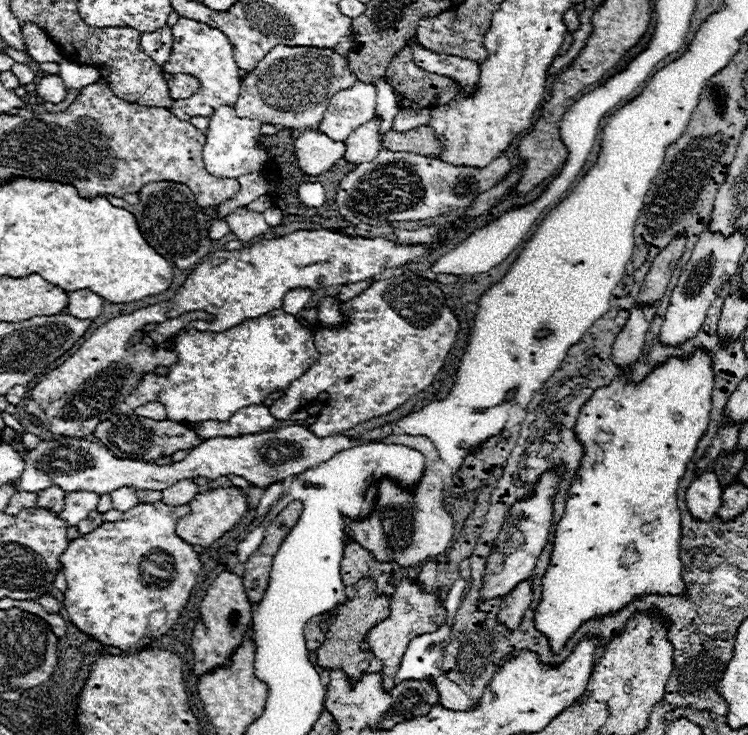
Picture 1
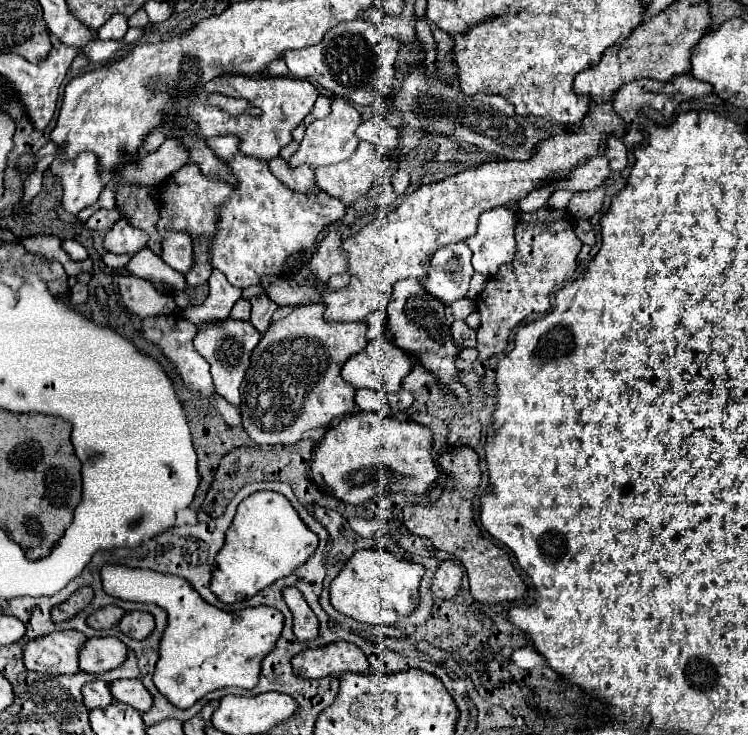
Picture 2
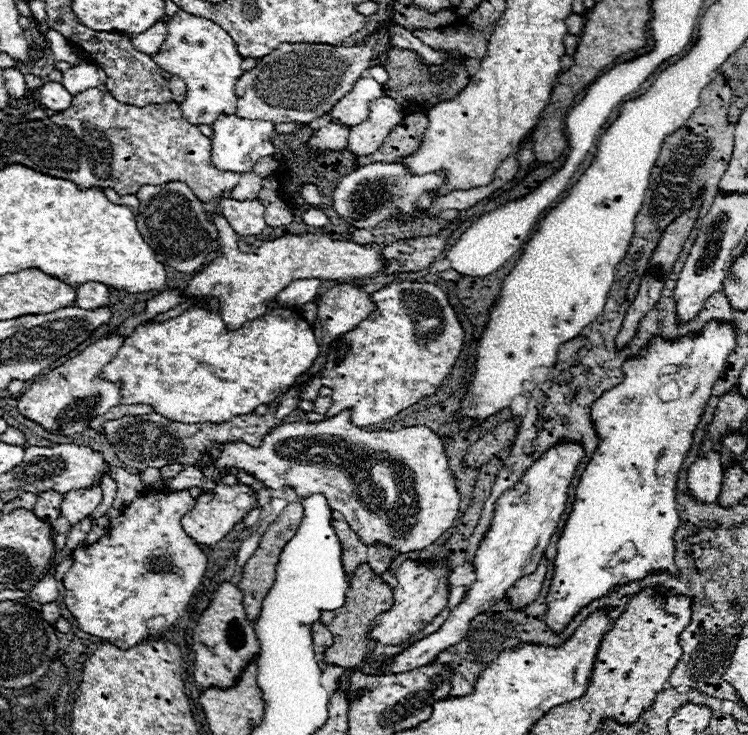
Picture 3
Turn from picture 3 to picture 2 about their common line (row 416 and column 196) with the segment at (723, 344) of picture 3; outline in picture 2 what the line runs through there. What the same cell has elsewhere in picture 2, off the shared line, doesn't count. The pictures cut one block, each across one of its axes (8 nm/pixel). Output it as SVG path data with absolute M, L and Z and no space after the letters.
M104 564L100 570L106 594L130 600L150 602L168 612L168 624L160 642L160 660L154 670L154 686L176 708L190 708L204 694L226 688L254 688L258 684L260 662L274 648L282 632L282 614L270 606L244 608L240 612L226 612L210 606L184 580L172 574L162 574L144 568L128 568Z

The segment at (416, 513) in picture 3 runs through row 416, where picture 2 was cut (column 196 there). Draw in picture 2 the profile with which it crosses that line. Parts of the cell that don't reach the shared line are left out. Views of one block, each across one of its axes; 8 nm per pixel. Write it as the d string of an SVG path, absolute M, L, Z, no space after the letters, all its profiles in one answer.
M226 318L224 322L214 320L208 326L200 326L194 340L192 340L194 348L210 364L210 374L212 374L216 392L234 406L240 406L238 388L240 388L240 382L242 382L242 378L250 366L250 354L256 348L258 340L260 340L260 332L250 322L234 320L234 318Z

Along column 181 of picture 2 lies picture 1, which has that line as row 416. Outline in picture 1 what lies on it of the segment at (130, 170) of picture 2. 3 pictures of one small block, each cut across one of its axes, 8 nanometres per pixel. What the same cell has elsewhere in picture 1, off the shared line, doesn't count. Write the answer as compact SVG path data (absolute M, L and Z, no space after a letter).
M148 402L146 406L140 406L138 410L136 410L136 414L140 414L140 416L150 416L152 420L164 420L164 418L168 418L166 416L166 410L164 410L164 406L160 404L160 402Z

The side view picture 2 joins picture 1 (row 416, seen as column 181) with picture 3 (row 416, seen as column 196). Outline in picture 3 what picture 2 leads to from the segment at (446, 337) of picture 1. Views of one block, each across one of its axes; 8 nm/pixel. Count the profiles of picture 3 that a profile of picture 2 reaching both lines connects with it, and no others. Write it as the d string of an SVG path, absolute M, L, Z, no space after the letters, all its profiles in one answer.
M392 282L374 292L370 300L374 300L376 310L342 336L350 344L346 360L334 366L336 354L330 346L330 358L324 370L302 392L302 398L314 400L320 386L332 388L334 404L326 416L330 418L352 408L352 420L362 428L388 420L422 398L436 394L454 368L464 344L464 328L448 296L434 284Z

